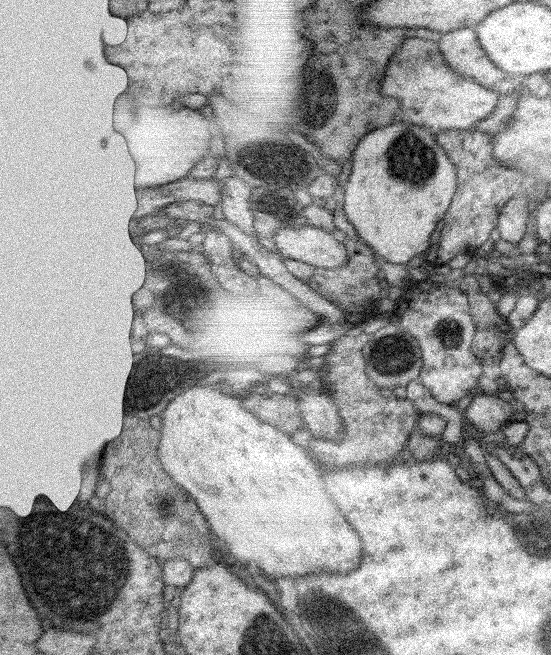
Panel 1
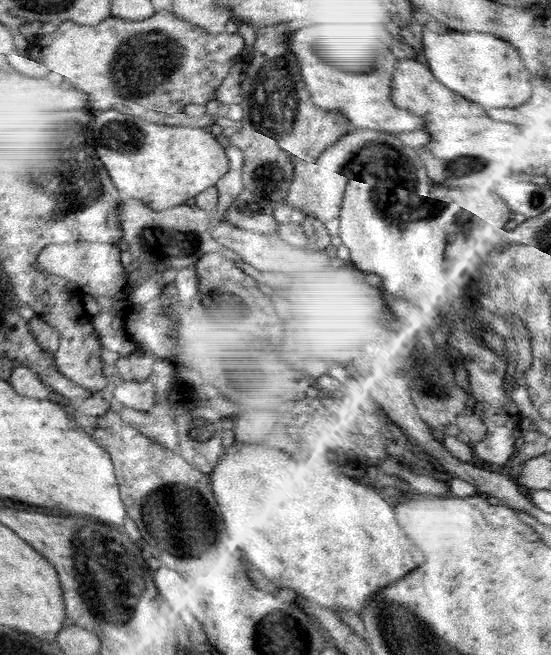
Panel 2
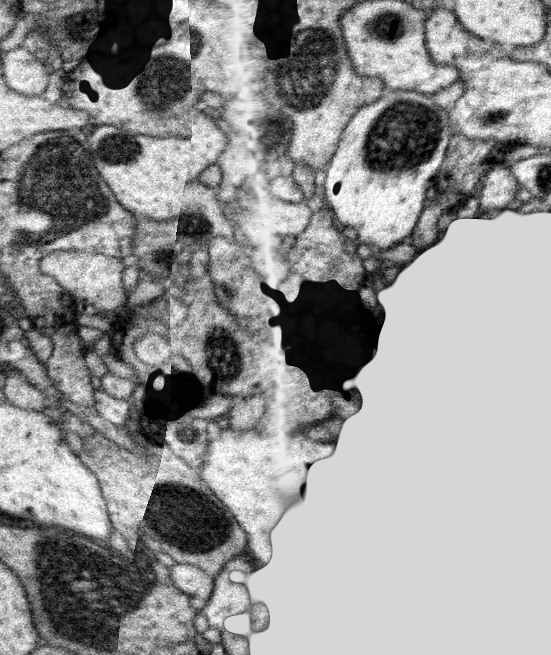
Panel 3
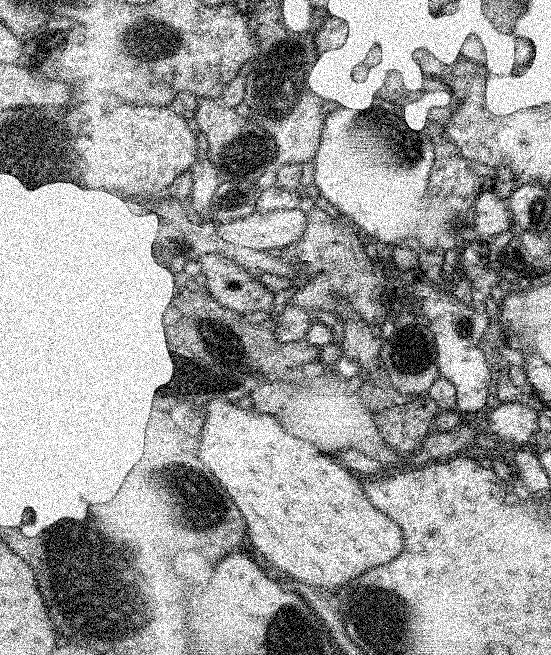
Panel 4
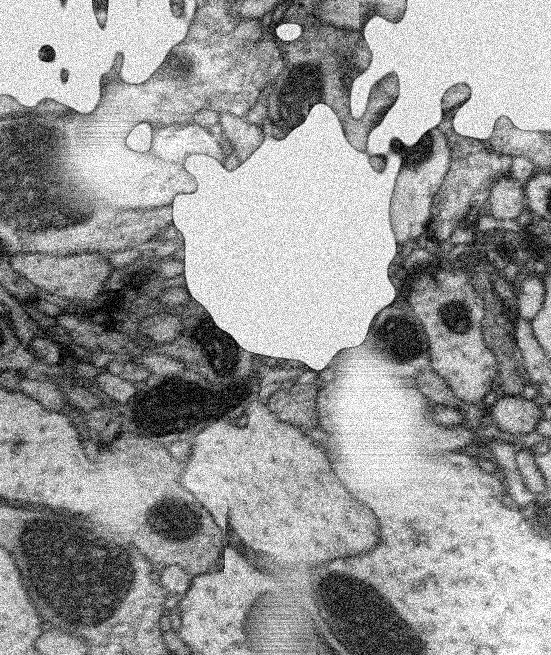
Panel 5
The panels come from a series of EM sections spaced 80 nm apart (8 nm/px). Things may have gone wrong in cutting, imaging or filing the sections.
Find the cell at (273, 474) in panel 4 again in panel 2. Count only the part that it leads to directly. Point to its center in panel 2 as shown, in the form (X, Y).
(338, 539)

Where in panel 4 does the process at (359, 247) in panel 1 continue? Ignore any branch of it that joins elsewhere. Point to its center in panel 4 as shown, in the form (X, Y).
(329, 256)

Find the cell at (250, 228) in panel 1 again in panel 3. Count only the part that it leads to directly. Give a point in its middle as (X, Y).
(236, 164)

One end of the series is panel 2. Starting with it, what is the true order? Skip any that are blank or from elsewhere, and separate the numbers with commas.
2, 3, 4, 5, 1

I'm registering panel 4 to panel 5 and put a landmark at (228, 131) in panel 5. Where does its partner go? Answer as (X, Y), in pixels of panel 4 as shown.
(201, 116)

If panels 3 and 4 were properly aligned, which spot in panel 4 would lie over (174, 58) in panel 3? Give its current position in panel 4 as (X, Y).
(159, 20)

